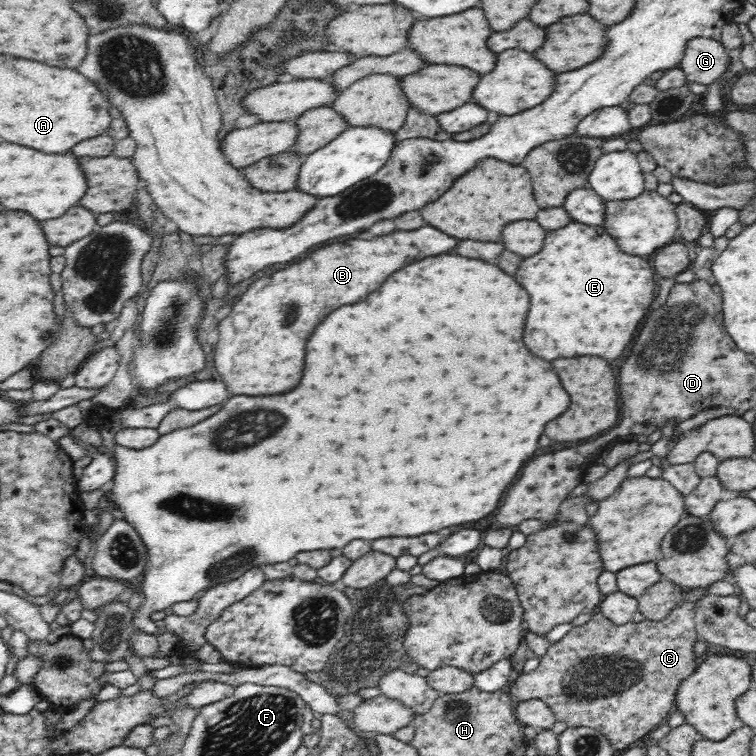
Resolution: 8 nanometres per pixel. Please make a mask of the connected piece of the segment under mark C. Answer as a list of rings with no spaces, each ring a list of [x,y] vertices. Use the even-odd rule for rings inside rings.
[[[696,588],[686,592],[683,602],[674,606],[666,618],[658,621],[646,619],[617,625],[600,612],[592,614],[588,622],[572,627],[559,641],[552,643],[537,668],[518,676],[510,688],[512,696],[519,702],[541,700],[551,708],[556,720],[570,728],[594,728],[612,743],[614,750],[626,750],[657,725],[666,723],[674,711],[678,686],[696,672],[698,664],[694,645],[698,639],[695,606],[703,598],[704,590]]]

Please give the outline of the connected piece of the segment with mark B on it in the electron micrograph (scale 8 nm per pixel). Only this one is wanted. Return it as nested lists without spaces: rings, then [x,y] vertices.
[[[422,226],[418,230],[404,230],[394,232],[388,236],[378,236],[374,240],[348,240],[340,244],[324,246],[312,252],[302,262],[288,266],[280,272],[268,274],[250,285],[250,290],[242,294],[238,304],[232,312],[218,324],[220,342],[216,344],[216,366],[222,372],[222,378],[228,384],[232,394],[246,394],[246,396],[266,396],[266,394],[284,394],[298,386],[304,370],[304,354],[306,342],[314,332],[316,324],[324,320],[330,312],[344,304],[356,304],[366,300],[366,296],[380,288],[380,284],[396,270],[422,260],[426,256],[438,256],[448,252],[456,246],[456,240],[448,234],[432,226]]]

